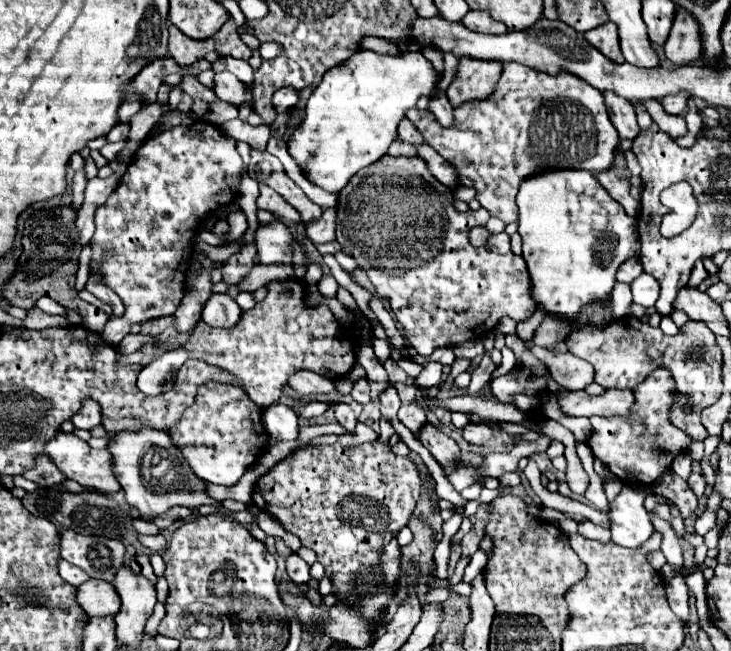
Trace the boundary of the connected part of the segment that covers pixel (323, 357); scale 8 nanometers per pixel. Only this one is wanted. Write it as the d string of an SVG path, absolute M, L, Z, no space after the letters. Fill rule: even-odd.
M298 279L268 283L268 295L254 309L246 311L242 319L230 329L216 329L202 321L196 323L190 341L182 351L164 353L148 363L138 375L138 389L144 395L162 395L173 388L176 371L188 357L218 365L236 375L246 385L246 395L260 407L268 407L279 400L279 390L287 384L294 371L314 371L328 377L348 373L356 361L350 345L352 329L336 323L330 309L320 305L316 309L304 303L306 285Z

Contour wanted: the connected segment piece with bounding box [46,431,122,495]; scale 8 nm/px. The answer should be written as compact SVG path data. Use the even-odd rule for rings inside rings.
M56 433L56 437L52 441L48 441L46 445L46 455L56 463L56 467L72 481L78 481L82 487L86 489L96 489L100 493L106 495L114 495L118 493L122 487L120 483L114 479L114 467L112 467L112 459L108 449L92 449L86 441L78 439L76 435L66 435L66 433Z

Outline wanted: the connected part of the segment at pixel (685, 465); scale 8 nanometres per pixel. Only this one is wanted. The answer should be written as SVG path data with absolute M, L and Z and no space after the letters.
M678 457L678 459L674 459L674 463L672 463L672 471L674 471L676 475L680 475L682 479L688 479L688 475L690 475L690 463L692 463L690 457Z

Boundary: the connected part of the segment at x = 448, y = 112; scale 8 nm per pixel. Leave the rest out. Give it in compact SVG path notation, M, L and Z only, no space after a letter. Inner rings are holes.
M444 93L430 105L430 111L436 115L436 119L442 123L442 127L452 127L454 125L454 109L450 107Z

